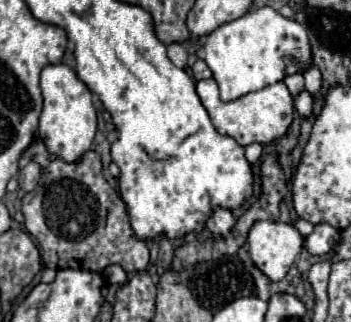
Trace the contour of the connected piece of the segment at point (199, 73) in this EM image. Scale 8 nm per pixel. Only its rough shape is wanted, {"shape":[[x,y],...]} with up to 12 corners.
{"shape":[[202,59],[192,65],[196,81],[210,79],[212,71]]}

